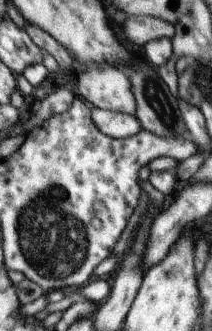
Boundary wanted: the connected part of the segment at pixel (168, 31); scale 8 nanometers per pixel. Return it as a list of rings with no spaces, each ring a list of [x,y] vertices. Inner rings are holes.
[[[129,17],[127,35],[137,45],[147,45],[161,37],[174,39],[174,26],[166,20],[155,17]]]

